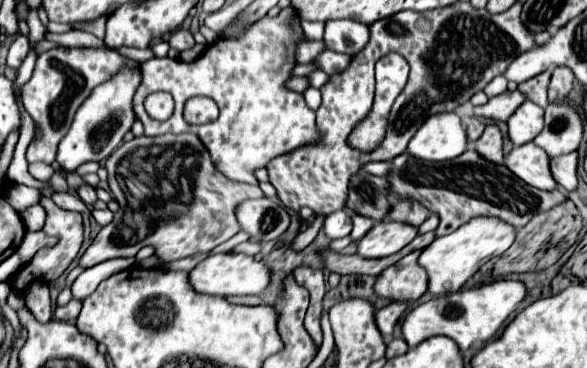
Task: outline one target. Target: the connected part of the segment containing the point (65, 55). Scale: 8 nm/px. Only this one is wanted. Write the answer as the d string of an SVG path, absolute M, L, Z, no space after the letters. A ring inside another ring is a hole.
M69 30L63 34L45 32L45 40L59 44L59 48L47 50L37 58L31 80L21 86L21 102L23 102L25 110L29 112L29 116L35 120L35 124L39 124L39 128L43 132L43 136L39 140L29 144L27 162L51 164L55 160L57 144L67 134L77 108L81 106L83 100L87 100L87 96L93 92L93 88L107 82L109 78L113 78L113 74L117 74L125 64L135 68L135 66L139 66L139 62L147 62L149 58L153 58L153 52L149 48L145 48L145 50L137 50L137 48L119 48L119 50L111 50L111 48L65 48L65 46L105 46L103 40L95 38L93 34L79 32L79 30Z

